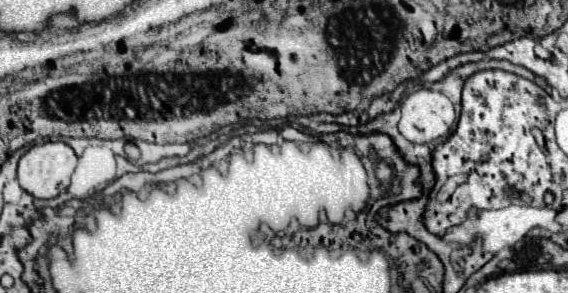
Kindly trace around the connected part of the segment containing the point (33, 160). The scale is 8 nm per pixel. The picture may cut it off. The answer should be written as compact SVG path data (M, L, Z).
M48 141L42 145L30 147L18 163L18 183L20 187L36 199L58 197L70 185L70 175L76 169L76 153L62 141Z

